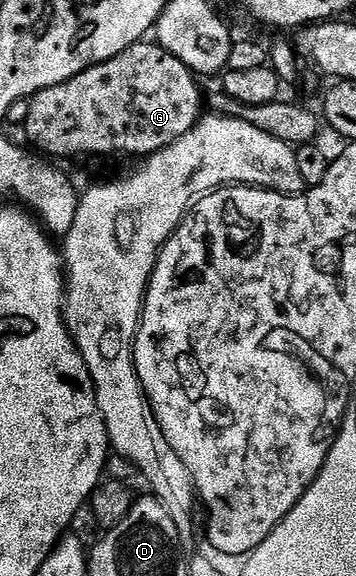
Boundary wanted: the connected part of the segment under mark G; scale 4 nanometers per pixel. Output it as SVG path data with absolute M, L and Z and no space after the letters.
M138 43L127 47L127 51L103 63L92 65L87 71L67 79L67 83L47 87L46 90L41 90L30 97L27 119L23 126L23 132L29 136L28 144L50 158L141 157L140 159L145 159L175 143L183 135L187 135L187 131L196 127L203 116L201 110L203 93L201 97L201 89L197 86L199 78L161 45L145 44Z

